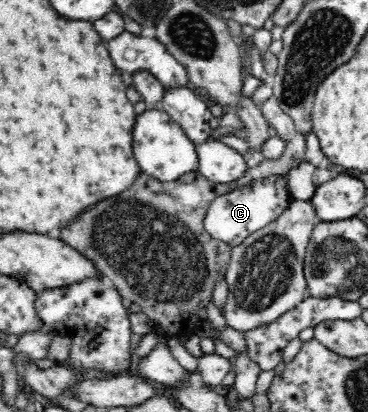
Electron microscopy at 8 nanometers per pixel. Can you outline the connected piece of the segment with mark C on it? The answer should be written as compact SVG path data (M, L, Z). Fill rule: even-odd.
M282 175L257 180L247 187L224 196L218 196L210 203L204 217L203 227L206 232L233 247L242 244L257 230L276 221L282 211L286 210L286 207L292 202L286 189L286 181L284 181Z

